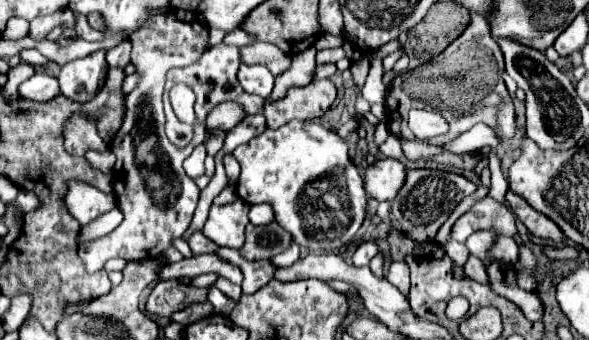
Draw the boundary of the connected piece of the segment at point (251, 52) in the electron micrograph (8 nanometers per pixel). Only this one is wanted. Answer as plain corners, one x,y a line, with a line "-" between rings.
255,42
253,46
241,48
241,60
245,64
261,64
261,66
267,66
273,72
273,76
283,74
291,66
291,56
287,56
277,46
265,44
265,42

